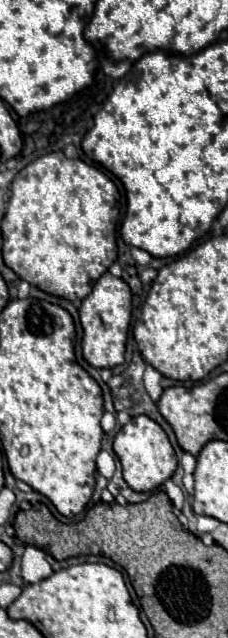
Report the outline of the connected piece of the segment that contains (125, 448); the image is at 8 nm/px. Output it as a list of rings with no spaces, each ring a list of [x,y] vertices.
[[[137,415],[127,425],[123,425],[121,431],[115,435],[113,449],[123,465],[123,477],[127,485],[135,491],[153,491],[161,487],[177,469],[177,457],[167,433],[147,415]]]

